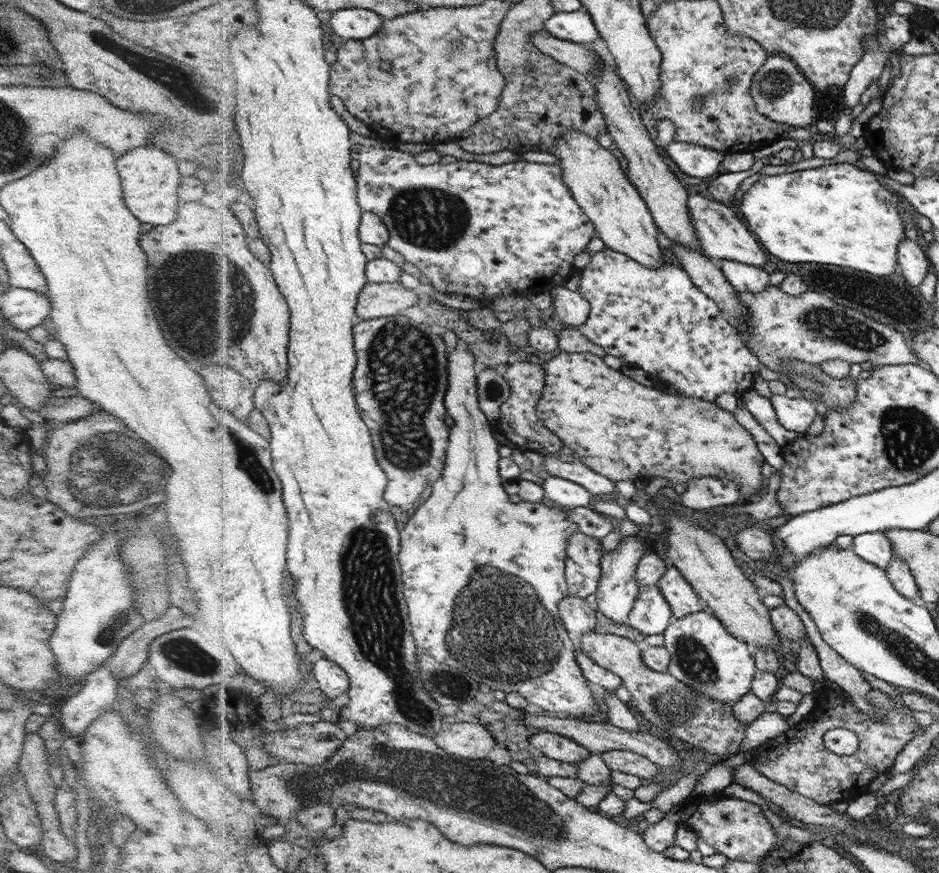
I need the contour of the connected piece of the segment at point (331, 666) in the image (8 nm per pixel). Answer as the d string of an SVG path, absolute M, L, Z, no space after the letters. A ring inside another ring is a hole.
M323 657L315 663L314 674L316 685L328 696L328 701L348 695L351 689L351 678L348 671L344 670L339 663Z

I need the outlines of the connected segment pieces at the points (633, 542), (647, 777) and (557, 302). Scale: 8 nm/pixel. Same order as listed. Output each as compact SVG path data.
M622 535L615 550L602 555L600 559L601 575L599 586L594 594L596 608L606 618L612 620L616 628L628 624L630 612L639 596L639 587L635 579L635 572L639 560L646 555L644 552L644 538L640 535Z
M613 750L600 754L606 766L611 770L617 770L634 776L640 777L644 782L649 782L660 773L658 765L654 764L649 758L641 754L625 751Z
M560 284L549 291L554 317L564 325L579 328L588 318L590 303L578 292L570 291Z

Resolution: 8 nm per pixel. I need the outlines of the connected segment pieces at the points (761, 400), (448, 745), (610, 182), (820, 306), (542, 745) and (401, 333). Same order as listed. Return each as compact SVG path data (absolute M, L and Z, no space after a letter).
M756 390L745 392L739 398L742 400L743 406L750 411L750 414L756 418L762 428L768 432L780 447L792 442L798 436L802 436L801 432L790 432L790 430L786 430L778 422L771 400L760 396Z
M458 722L436 735L435 740L450 754L472 760L485 759L496 744L482 724Z
M570 130L550 153L561 160L559 165L565 172L565 183L597 227L598 236L608 249L620 251L650 268L665 265L662 264L662 250L656 240L658 230L652 220L653 213L648 212L644 196L638 194L638 190L628 182L618 158L610 152L610 148L602 148L589 135Z
M770 285L760 293L741 292L740 301L749 310L749 325L740 325L739 330L744 334L749 349L757 355L762 364L774 372L783 372L783 360L795 358L810 364L821 364L824 361L845 360L850 364L871 362L874 367L878 365L921 364L915 351L906 343L902 333L866 316L862 312L837 304L834 300L815 291L806 291L800 296L786 294L780 287Z
M545 731L532 735L530 742L538 753L568 764L578 765L578 762L591 755L585 746L574 740Z
M404 315L360 320L355 326L355 338L359 365L354 387L362 416L372 428L378 458L391 480L385 497L392 505L406 509L433 488L447 467L455 427L450 426L446 398L450 388L448 346L442 335L432 330L430 322L414 321Z

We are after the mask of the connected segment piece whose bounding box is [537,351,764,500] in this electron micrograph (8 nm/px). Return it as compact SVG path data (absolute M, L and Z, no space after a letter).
M562 351L557 356L549 360L545 365L545 391L542 394L542 399L537 404L537 414L541 417L542 422L545 423L554 434L557 434L565 446L572 448L574 452L572 455L576 458L580 458L588 468L594 470L598 474L605 476L608 480L634 480L647 481L653 480L657 476L662 476L673 483L674 488L680 489L684 484L692 480L697 480L698 477L718 477L723 479L733 480L741 490L741 498L750 499L753 494L759 493L758 489L762 486L762 474L760 474L760 464L764 462L762 460L762 454L760 450L756 448L756 442L754 438L736 419L734 419L734 413L726 411L721 407L718 407L716 403L708 402L702 399L692 399L682 397L681 394L667 394L658 388L644 386L634 379L628 377L625 370L615 370L608 367L604 363L602 357L598 357L590 352L581 353L568 353Z

